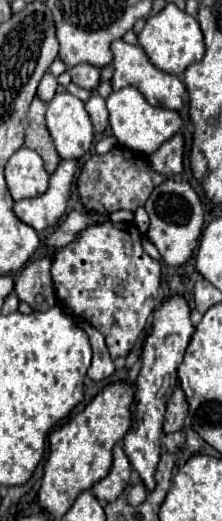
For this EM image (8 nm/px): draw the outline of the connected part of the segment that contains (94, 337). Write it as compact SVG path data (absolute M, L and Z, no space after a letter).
M87 321L77 323L77 327L85 329L85 333L89 337L89 343L91 343L91 349L93 349L93 361L91 361L89 371L87 371L89 379L93 379L93 381L107 379L115 371L115 367L113 367L113 359L109 357L109 351L107 351L103 335L97 329L93 329Z

